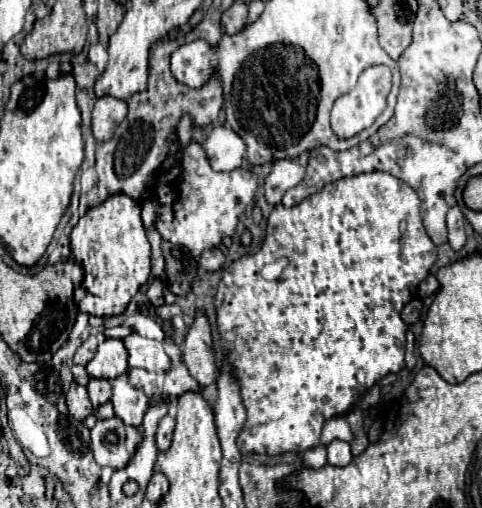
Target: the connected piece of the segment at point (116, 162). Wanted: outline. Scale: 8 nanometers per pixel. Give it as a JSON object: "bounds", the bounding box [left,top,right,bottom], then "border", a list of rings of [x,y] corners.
{"bounds":[96,42,224,202],"border":[[[158,42],[150,50],[150,78],[142,92],[128,98],[128,116],[116,128],[114,136],[96,150],[96,172],[98,172],[98,196],[104,202],[112,194],[126,194],[140,200],[146,178],[156,172],[168,154],[168,136],[178,126],[182,114],[190,114],[192,122],[206,126],[218,118],[224,96],[221,81],[213,76],[199,89],[178,84],[170,72],[170,54],[176,50],[174,42]]]}

